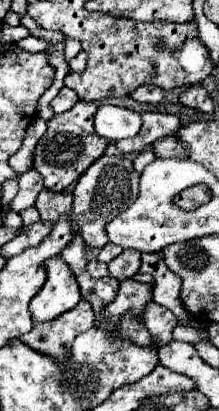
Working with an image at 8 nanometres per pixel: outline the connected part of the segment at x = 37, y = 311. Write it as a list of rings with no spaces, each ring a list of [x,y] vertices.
[[[61,257],[49,259],[45,267],[47,267],[47,283],[31,299],[31,305],[29,305],[31,317],[37,323],[53,321],[61,313],[77,307],[77,303],[81,301],[75,275],[69,271],[67,263],[63,263]]]

